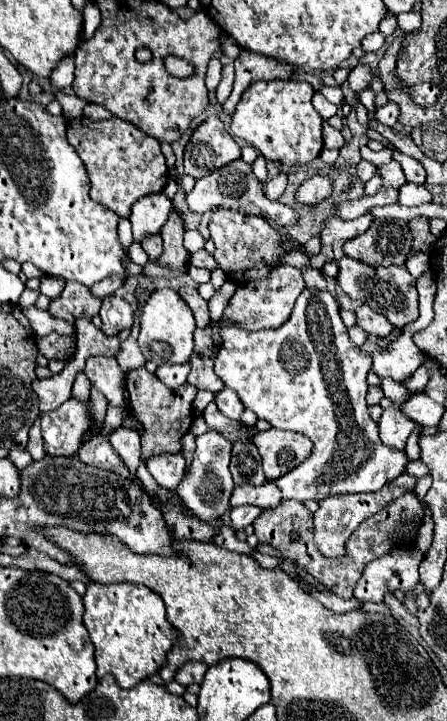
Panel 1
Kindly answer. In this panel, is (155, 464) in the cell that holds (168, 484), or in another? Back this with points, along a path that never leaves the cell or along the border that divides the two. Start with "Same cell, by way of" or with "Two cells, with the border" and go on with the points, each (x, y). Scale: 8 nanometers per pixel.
Same cell, by way of (158, 474)

